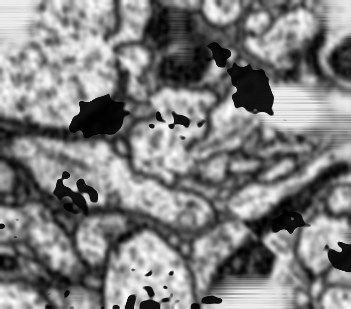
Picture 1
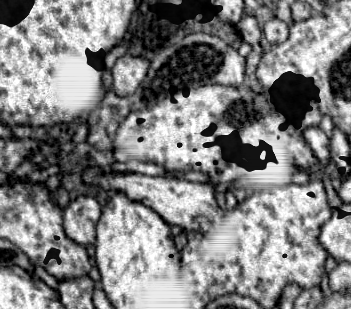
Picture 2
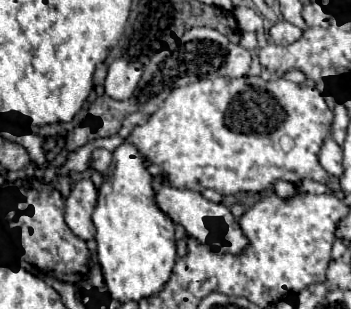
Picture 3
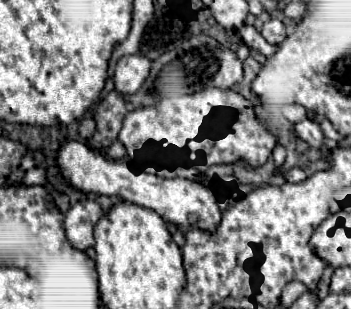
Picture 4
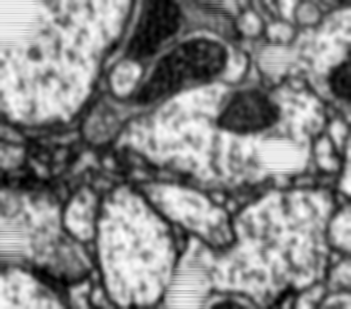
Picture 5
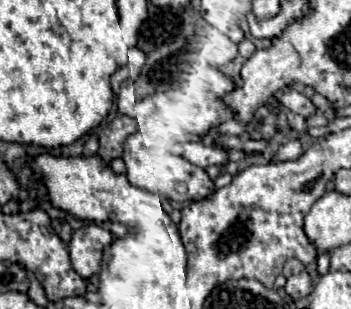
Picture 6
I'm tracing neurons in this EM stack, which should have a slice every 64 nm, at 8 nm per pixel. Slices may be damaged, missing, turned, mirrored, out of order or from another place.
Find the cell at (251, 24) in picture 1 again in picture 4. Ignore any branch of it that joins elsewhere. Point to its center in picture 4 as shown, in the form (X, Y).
(275, 31)

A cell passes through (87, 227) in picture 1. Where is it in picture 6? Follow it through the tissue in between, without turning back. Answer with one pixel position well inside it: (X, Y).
(85, 247)

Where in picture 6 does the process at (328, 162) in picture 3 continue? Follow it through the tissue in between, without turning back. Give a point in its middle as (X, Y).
(298, 103)

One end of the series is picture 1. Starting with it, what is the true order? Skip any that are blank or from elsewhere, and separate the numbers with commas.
1, 6, 4, 2, 5, 3

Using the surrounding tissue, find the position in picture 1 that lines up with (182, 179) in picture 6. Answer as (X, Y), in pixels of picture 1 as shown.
(192, 212)

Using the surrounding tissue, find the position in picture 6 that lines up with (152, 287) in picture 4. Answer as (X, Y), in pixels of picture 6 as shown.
(162, 293)

